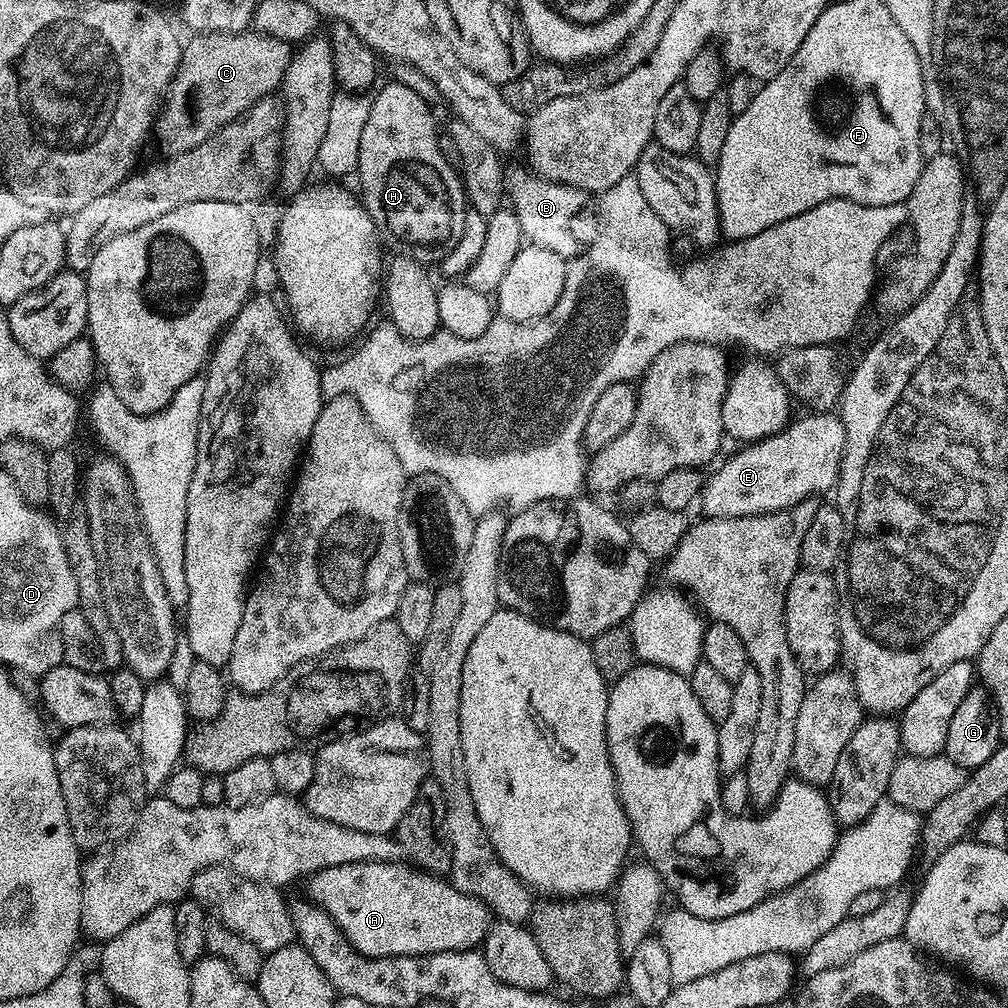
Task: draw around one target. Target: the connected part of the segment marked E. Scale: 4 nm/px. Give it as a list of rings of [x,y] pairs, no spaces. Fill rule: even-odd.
[[[816,412],[808,414],[812,416],[804,416],[801,420],[793,419],[787,428],[784,428],[778,434],[767,436],[765,440],[757,440],[749,443],[741,452],[736,452],[713,476],[709,475],[704,482],[704,489],[700,491],[700,499],[698,508],[701,508],[705,517],[717,520],[718,518],[738,518],[739,516],[757,516],[758,514],[766,514],[767,512],[781,512],[784,508],[794,506],[798,502],[809,498],[819,497],[819,492],[831,493],[836,486],[836,479],[840,477],[840,463],[844,457],[844,443],[846,442],[846,434],[844,433],[844,424],[840,421],[839,415],[829,414],[827,412]]]

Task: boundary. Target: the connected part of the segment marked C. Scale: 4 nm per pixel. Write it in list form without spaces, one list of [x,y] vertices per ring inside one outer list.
[[[255,30],[242,32],[202,32],[191,37],[193,40],[183,45],[180,53],[180,65],[176,67],[176,77],[168,87],[168,94],[159,112],[156,113],[154,140],[165,157],[171,158],[186,150],[194,150],[206,138],[215,132],[221,132],[230,122],[257,104],[258,101],[271,97],[272,92],[284,83],[284,75],[292,61],[293,45],[278,38],[264,36]]]

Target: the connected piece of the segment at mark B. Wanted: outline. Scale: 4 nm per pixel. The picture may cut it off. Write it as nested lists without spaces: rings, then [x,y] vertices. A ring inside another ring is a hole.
[[[516,168],[507,173],[506,196],[510,201],[510,207],[518,218],[518,226],[522,226],[522,234],[528,244],[550,250],[561,256],[566,261],[578,255],[582,250],[582,244],[576,241],[572,233],[572,223],[576,215],[584,208],[584,203],[590,200],[589,193],[574,186],[556,184],[553,180],[544,180],[541,176]],[[524,171],[524,172],[523,172]]]

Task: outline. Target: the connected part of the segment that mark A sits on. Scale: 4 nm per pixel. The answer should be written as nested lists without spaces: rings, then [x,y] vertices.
[[[354,862],[353,864],[343,864],[333,868],[323,868],[321,872],[313,872],[307,877],[308,884],[307,899],[313,904],[317,904],[323,912],[327,912],[332,917],[332,921],[339,926],[342,934],[352,943],[352,948],[358,950],[364,956],[425,956],[426,954],[438,954],[439,952],[466,952],[476,950],[484,943],[484,935],[488,933],[490,927],[490,913],[485,904],[478,898],[470,894],[462,894],[447,879],[441,878],[433,873],[423,871],[411,863],[397,862]]]

